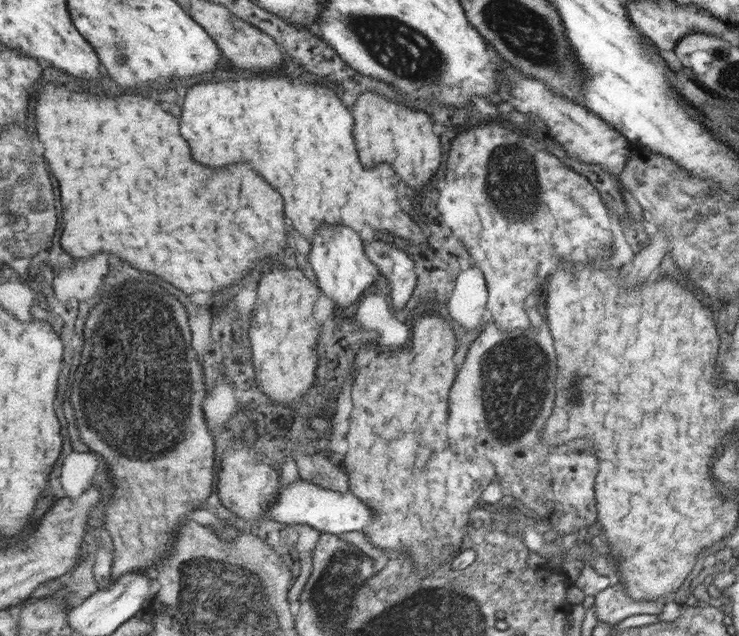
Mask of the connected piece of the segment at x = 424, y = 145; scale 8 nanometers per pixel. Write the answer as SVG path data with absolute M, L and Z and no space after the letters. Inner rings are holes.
M364 91L352 108L354 116L354 142L364 167L374 167L382 161L394 167L402 176L408 193L416 194L436 172L442 160L440 138L432 130L432 120L424 110L414 110L411 104L396 103L376 91ZM410 105L410 107L408 107Z

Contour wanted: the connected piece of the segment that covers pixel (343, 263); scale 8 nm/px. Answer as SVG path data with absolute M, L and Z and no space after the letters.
M322 224L320 228L316 228L316 236L312 240L308 262L318 278L318 287L324 295L334 301L334 308L337 312L342 312L338 308L350 306L360 296L360 292L364 292L378 278L378 267L368 259L364 246L364 236L348 225L326 226Z

